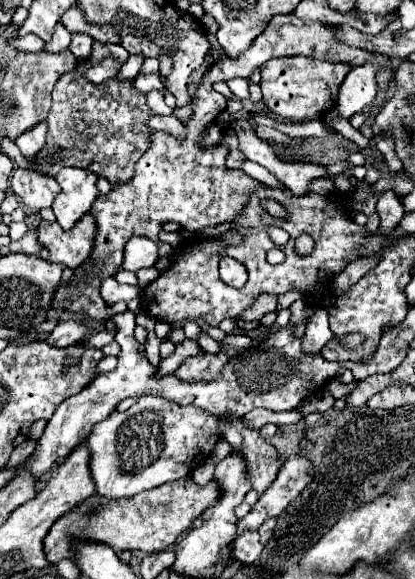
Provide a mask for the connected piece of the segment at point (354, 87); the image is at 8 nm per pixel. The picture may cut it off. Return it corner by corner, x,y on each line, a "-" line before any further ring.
377,54
375,60
369,60
369,64
353,68
347,76
345,82
339,88
339,100
337,100
337,110
341,116
349,118
355,112
361,112
369,104
373,104
377,96
377,84
375,84
375,72
381,68
381,64
389,60
383,54

